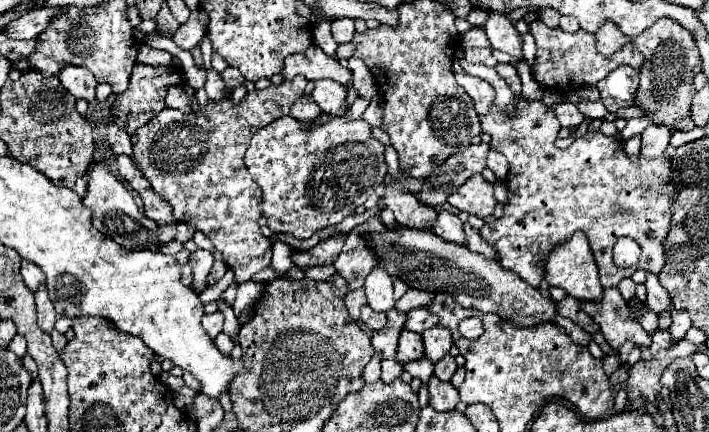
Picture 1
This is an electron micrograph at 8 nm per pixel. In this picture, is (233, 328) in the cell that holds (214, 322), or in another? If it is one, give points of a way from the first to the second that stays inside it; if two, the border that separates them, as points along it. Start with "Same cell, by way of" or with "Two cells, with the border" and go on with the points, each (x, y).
Two cells, with the border (219, 311), (221, 311), (224, 315), (224, 324), (222, 331)

